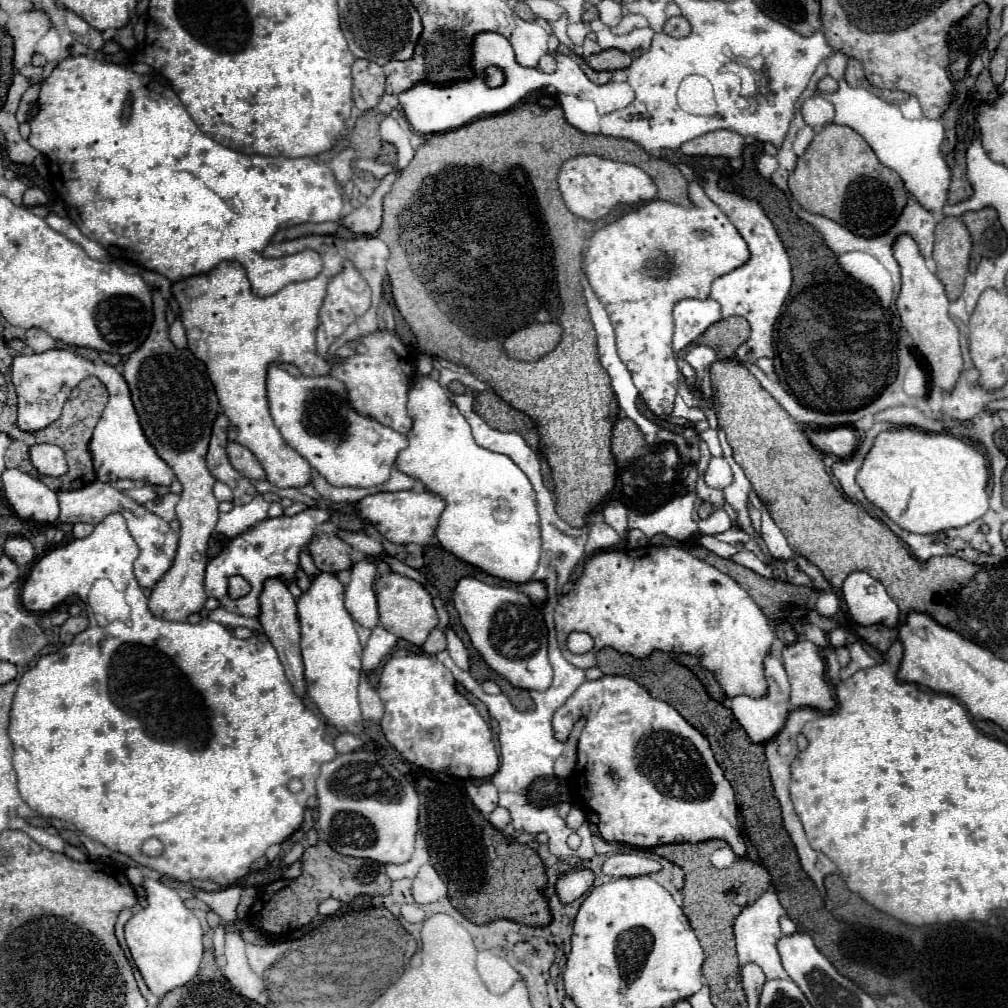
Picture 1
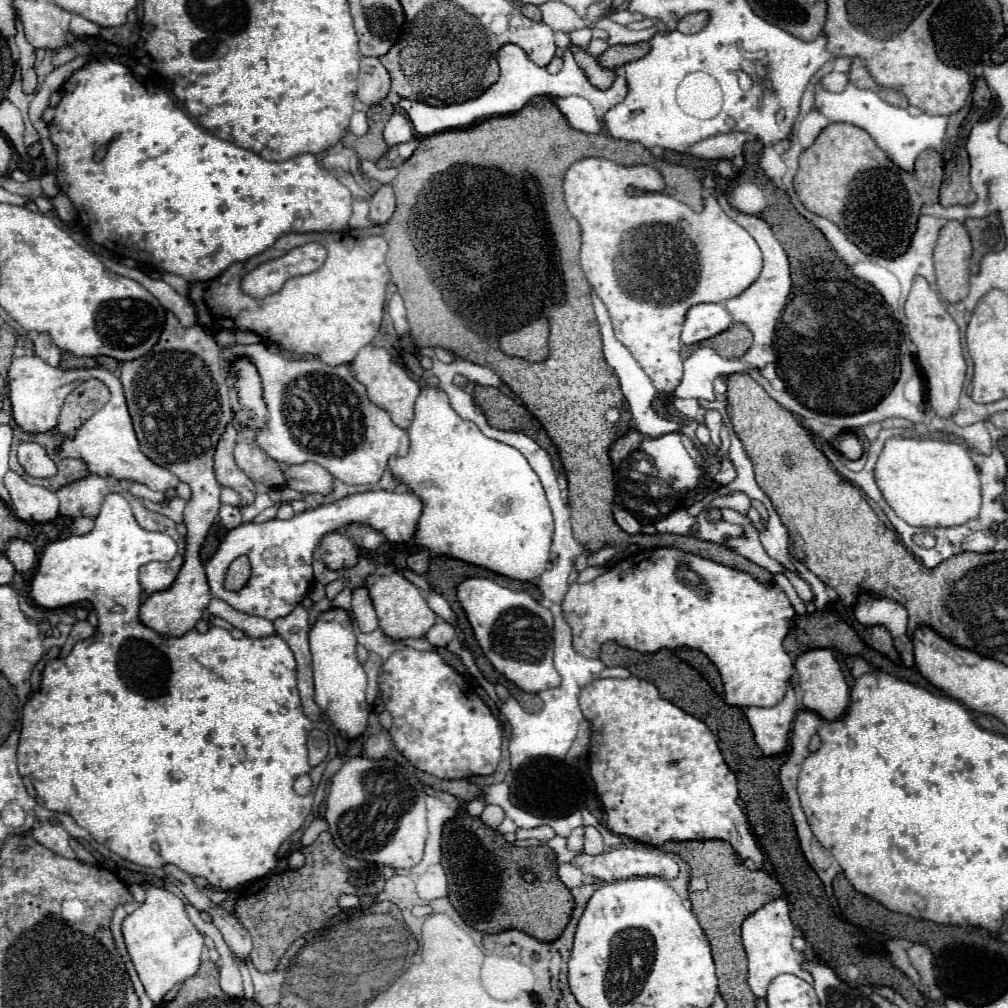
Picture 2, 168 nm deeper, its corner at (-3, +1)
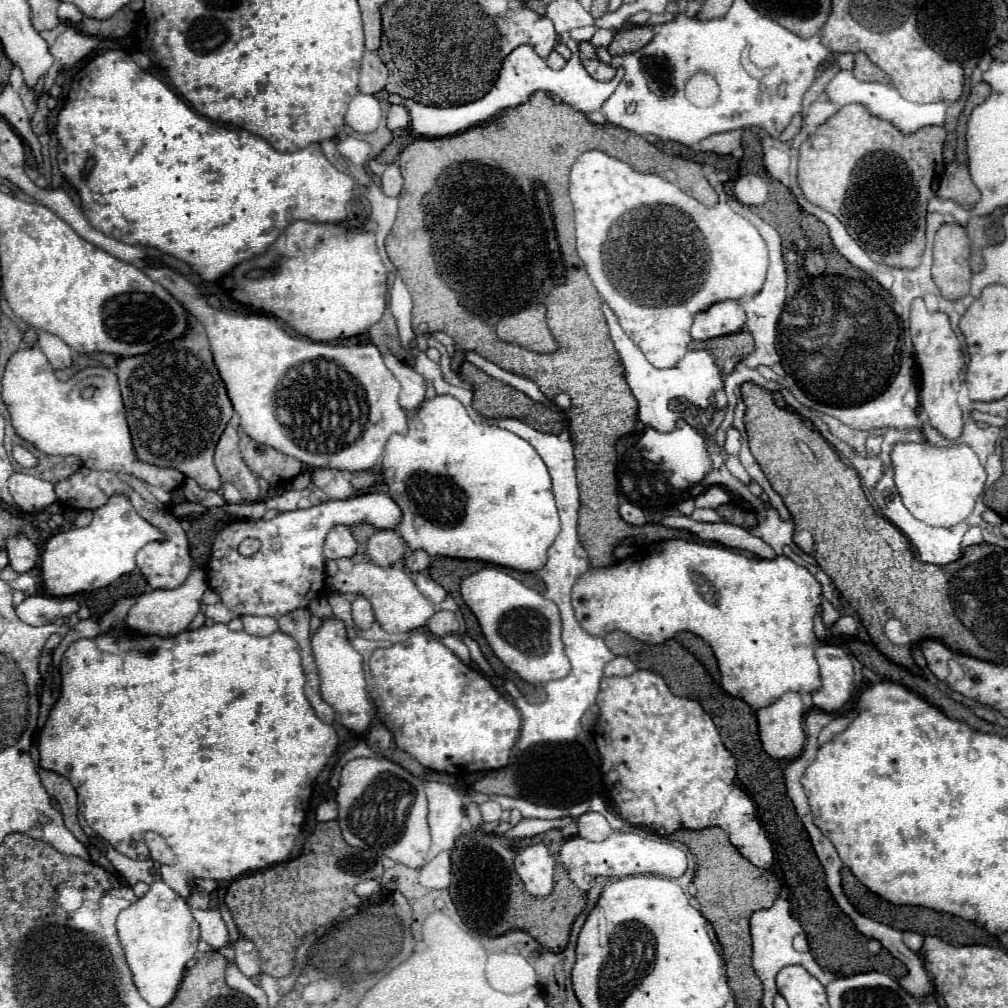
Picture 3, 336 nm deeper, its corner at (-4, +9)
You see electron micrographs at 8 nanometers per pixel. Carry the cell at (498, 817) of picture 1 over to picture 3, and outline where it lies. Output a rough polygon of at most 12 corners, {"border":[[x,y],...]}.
{"border":[[496,801],[480,805],[482,819],[486,823],[500,821],[502,807]]}

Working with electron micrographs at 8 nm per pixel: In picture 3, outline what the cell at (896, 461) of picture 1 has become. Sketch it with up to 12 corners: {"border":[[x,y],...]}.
{"border":[[898,443],[894,481],[926,525],[964,521],[986,471],[968,445]]}

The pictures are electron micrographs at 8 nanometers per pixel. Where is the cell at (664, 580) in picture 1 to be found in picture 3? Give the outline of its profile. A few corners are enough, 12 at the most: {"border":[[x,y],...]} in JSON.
{"border":[[670,539],[590,569],[578,623],[702,637],[752,709],[820,689],[822,585]]}

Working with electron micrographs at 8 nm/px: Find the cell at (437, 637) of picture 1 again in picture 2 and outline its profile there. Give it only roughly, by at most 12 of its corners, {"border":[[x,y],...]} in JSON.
{"border":[[445,621],[435,623],[425,639],[435,647],[453,641],[455,631]]}

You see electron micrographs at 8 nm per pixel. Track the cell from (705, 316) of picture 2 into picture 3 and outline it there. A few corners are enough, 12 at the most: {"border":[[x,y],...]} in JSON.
{"border":[[736,301],[696,315],[692,339],[708,341],[746,327]]}

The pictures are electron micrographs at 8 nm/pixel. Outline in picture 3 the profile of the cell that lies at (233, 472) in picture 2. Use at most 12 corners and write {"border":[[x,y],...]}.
{"border":[[226,427],[214,453],[222,483],[246,503],[260,497],[258,477],[244,465],[238,433]]}

